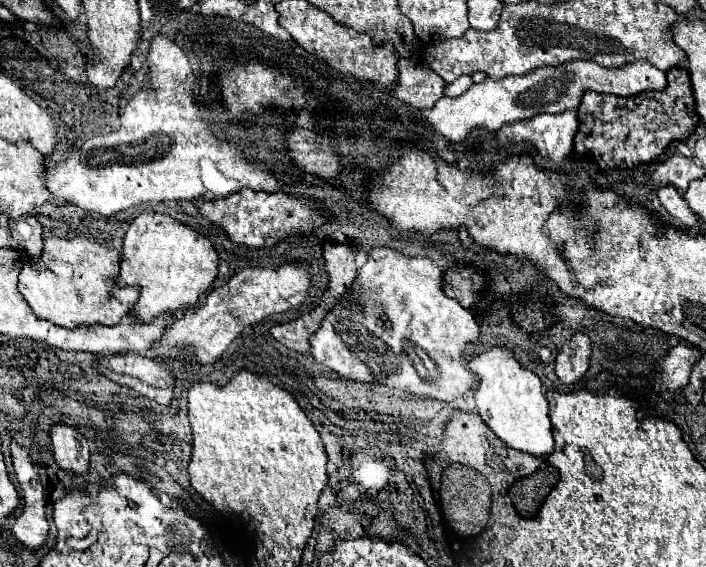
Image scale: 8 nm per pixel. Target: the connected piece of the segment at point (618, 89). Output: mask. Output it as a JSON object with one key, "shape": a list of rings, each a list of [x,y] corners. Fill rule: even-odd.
{"shape":[[[570,60],[560,66],[540,66],[522,76],[504,76],[500,80],[486,78],[480,84],[472,84],[468,92],[458,98],[442,96],[434,108],[420,112],[420,122],[428,122],[454,144],[464,144],[466,134],[472,128],[498,130],[502,124],[514,124],[542,112],[558,114],[570,108],[578,108],[586,92],[598,94],[616,94],[616,96],[634,96],[646,90],[662,90],[666,86],[666,72],[658,70],[648,60],[634,60],[620,68],[604,68],[598,62],[590,60]]]}

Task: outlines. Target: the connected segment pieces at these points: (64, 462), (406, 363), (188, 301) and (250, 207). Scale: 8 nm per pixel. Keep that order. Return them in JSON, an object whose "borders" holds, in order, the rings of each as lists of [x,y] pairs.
{"borders":[[[[58,422],[50,428],[50,438],[54,446],[54,460],[58,462],[58,466],[76,474],[88,472],[88,440],[80,434],[76,426]]],[[[374,248],[366,264],[360,268],[350,294],[340,298],[340,302],[322,320],[318,332],[310,338],[310,352],[314,352],[314,358],[320,364],[344,378],[384,382],[394,390],[452,402],[456,396],[476,386],[476,376],[466,366],[466,344],[476,342],[478,336],[480,330],[472,312],[462,308],[458,300],[444,294],[442,272],[432,260],[408,258],[390,248]]],[[[142,212],[130,224],[122,246],[122,270],[118,284],[140,286],[140,300],[134,306],[134,314],[142,320],[176,310],[182,306],[194,306],[198,296],[206,292],[218,276],[218,252],[206,236],[198,230],[158,212]]],[[[244,188],[226,200],[196,200],[196,206],[212,224],[224,228],[236,244],[246,244],[250,248],[270,248],[278,240],[294,232],[310,232],[326,220],[308,198],[294,198],[284,192],[250,192],[250,188]]]]}

